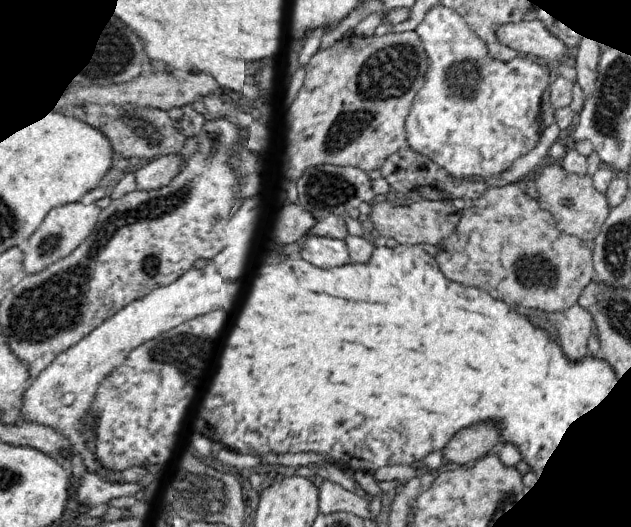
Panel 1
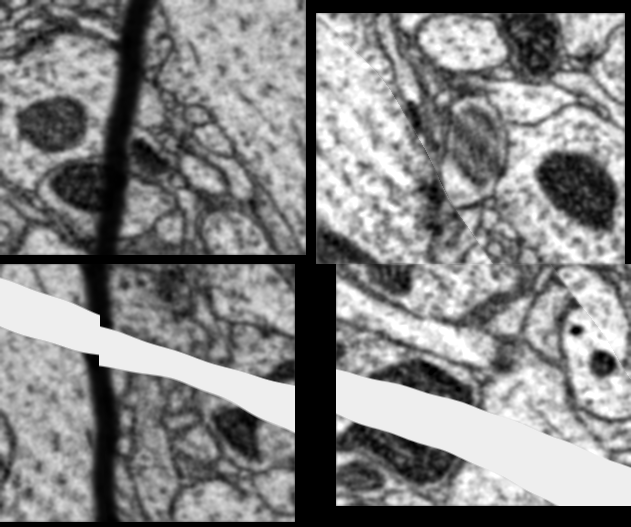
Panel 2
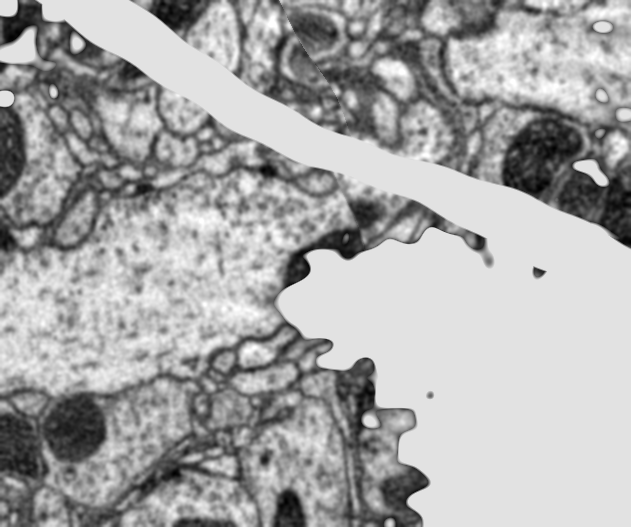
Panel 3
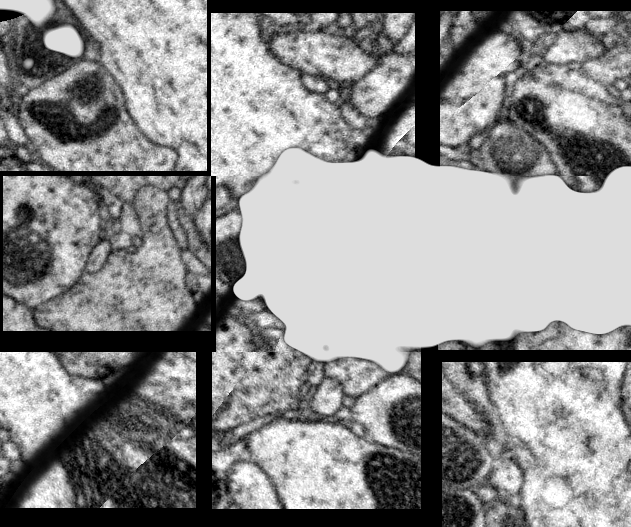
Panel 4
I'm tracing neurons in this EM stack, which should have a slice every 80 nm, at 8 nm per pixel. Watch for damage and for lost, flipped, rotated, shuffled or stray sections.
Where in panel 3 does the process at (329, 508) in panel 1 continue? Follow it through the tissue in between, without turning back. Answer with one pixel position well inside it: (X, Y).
(175, 151)

